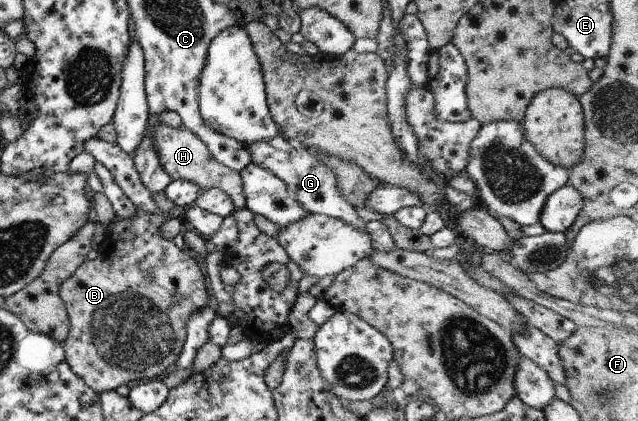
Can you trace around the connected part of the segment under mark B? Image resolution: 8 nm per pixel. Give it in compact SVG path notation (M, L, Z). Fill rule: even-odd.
M135 207L133 218L119 218L125 226L119 234L119 246L101 252L93 260L85 259L67 280L59 285L58 295L65 305L69 330L63 340L65 362L89 388L98 395L118 386L134 386L142 381L160 379L176 362L186 337L186 322L197 310L208 306L206 276L201 265L187 249L179 249L173 240L163 238L159 228L170 213L157 210L153 214Z

